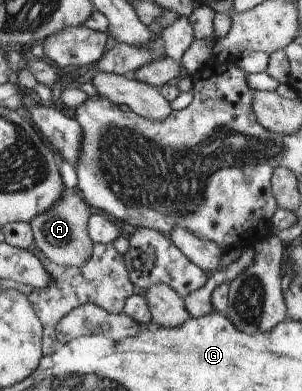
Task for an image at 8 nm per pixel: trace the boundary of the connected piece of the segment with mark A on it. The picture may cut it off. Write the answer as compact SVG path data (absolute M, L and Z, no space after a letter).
M64 188L60 200L54 206L50 206L46 212L36 214L29 222L37 250L40 250L42 255L54 264L66 267L82 266L86 262L86 258L90 256L93 244L88 238L88 230L86 230L86 222L92 211L76 189Z

